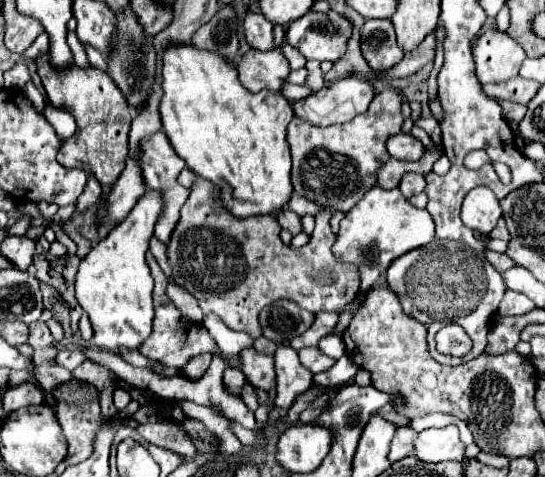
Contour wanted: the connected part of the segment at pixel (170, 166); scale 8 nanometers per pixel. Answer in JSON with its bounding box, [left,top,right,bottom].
[135,131,189,243]

